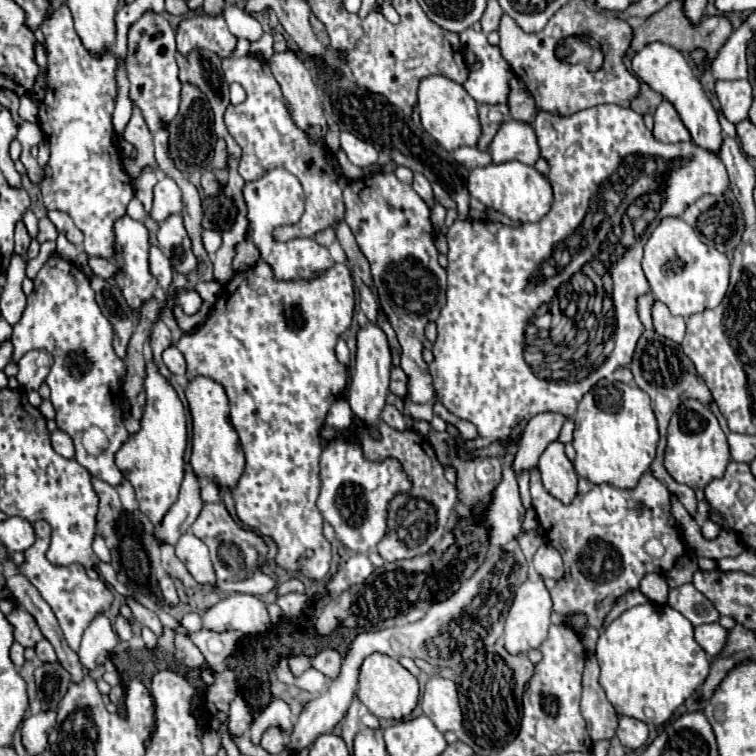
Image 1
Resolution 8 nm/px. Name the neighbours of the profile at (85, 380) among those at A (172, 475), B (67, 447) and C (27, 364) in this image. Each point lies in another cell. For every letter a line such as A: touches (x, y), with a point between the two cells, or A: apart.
A: touches (115, 462)
B: touches (70, 438)
C: touches (27, 351)

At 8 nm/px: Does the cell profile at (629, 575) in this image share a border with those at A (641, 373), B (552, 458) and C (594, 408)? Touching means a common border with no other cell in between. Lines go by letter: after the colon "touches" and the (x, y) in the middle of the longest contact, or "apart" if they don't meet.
A: touches (661, 482)
B: touches (551, 493)
C: touches (620, 487)

